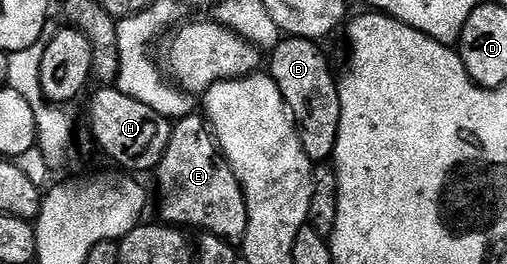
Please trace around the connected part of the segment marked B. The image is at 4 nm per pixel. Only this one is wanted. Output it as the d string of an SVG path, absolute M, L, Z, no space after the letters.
M287 35L279 39L278 45L268 56L268 74L276 82L276 86L280 86L280 94L284 94L284 102L294 116L304 154L308 154L311 162L326 162L336 150L342 111L336 72L334 76L325 54L318 48L321 47L315 41L299 36Z

